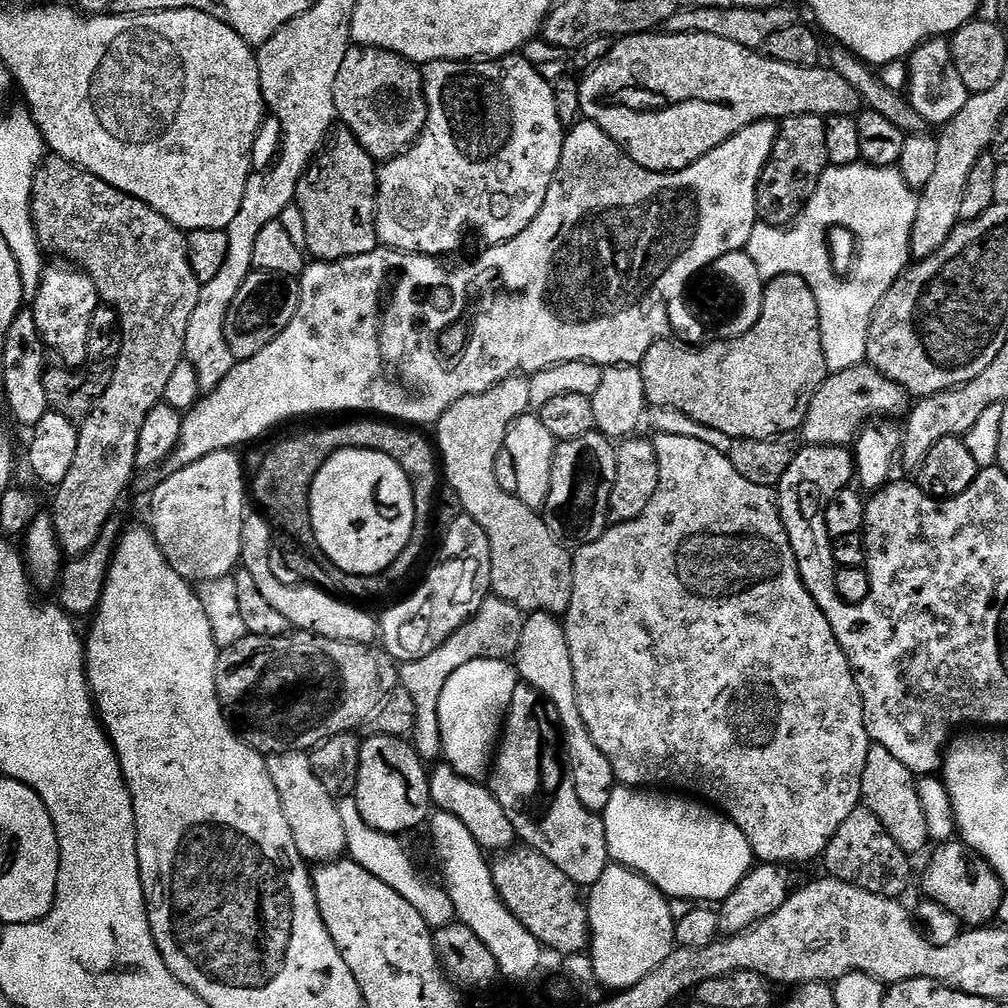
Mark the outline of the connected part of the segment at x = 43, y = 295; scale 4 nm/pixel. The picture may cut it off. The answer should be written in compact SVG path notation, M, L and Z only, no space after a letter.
M57 259L44 272L44 281L36 292L36 301L31 301L30 311L34 314L34 322L38 322L38 334L42 334L45 349L57 356L59 363L65 368L82 368L89 363L88 345L90 321L94 318L94 310L102 303L100 292L94 286L83 268L63 259Z

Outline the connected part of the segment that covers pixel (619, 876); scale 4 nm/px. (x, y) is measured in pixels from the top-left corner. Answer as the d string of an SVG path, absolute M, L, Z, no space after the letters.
M612 862L586 892L590 955L601 989L615 994L642 982L677 947L676 922L669 897L633 868Z

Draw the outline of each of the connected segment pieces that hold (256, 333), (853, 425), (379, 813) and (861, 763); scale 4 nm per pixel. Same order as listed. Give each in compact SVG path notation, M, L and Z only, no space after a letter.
M253 270L242 284L242 290L238 290L238 298L234 298L226 318L224 333L230 354L234 354L238 362L254 358L258 350L270 346L270 342L290 326L290 318L298 314L299 305L300 286L293 277Z
M865 362L826 377L814 394L804 424L798 429L798 436L801 441L804 439L805 445L813 448L842 448L855 441L862 428L860 420L872 422L877 418L896 418L892 416L904 418L909 412L910 397L907 390Z
M375 734L369 735L369 737L369 740L365 739L360 746L360 769L354 793L354 799L362 818L366 818L368 825L379 832L404 834L400 832L408 832L411 828L418 827L420 823L421 827L429 819L434 808L428 785L429 769L426 767L425 761L420 759L420 755L416 753L415 748L407 739Z
M659 434L652 440L654 450L658 454L658 490L654 498L650 498L650 506L638 514L630 522L612 524L604 529L602 538L590 542L586 546L575 549L572 557L572 573L574 574L574 590L570 594L570 606L562 617L562 623L566 630L566 642L570 646L570 662L574 662L574 690L578 694L578 710L582 714L582 722L590 730L590 738L594 738L594 746L606 754L610 766L614 770L617 781L626 788L639 788L641 790L675 790L680 794L691 794L709 805L715 806L728 819L733 820L746 834L746 838L752 847L752 855L757 861L766 864L778 864L781 866L793 866L792 864L804 864L807 860L823 857L830 838L850 818L850 814L862 801L862 770L866 770L866 754L870 747L866 722L864 721L864 703L860 697L860 691L856 685L856 673L853 672L842 646L838 646L838 638L834 638L834 630L830 630L830 622L826 622L826 614L814 602L814 598L806 590L802 578L798 574L798 566L794 558L794 550L790 546L790 538L784 529L784 523L780 517L780 502L777 493L769 486L754 486L747 478L742 478L738 470L734 470L732 463L728 461L725 453L714 450L714 446L706 446L706 442L698 442L698 438L678 438L678 434Z

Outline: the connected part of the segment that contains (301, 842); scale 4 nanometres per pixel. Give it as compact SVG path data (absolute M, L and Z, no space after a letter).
M283 752L269 755L267 761L270 782L274 782L274 790L278 790L282 814L286 814L286 822L290 822L290 834L294 834L294 846L298 846L298 854L302 854L305 862L316 866L341 859L348 843L340 806L337 797L330 795L326 786L318 782L311 755L308 752Z

